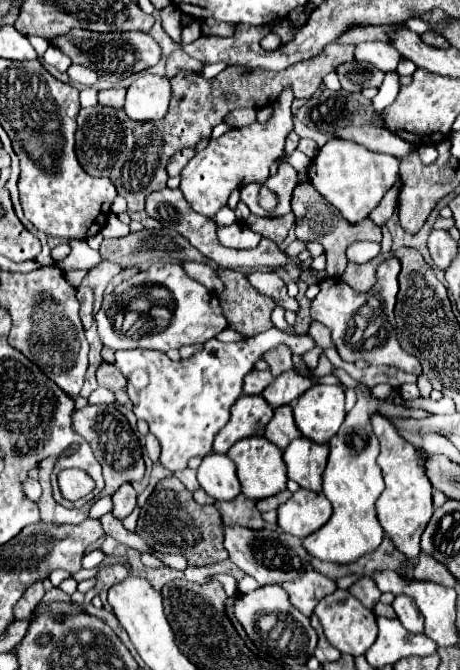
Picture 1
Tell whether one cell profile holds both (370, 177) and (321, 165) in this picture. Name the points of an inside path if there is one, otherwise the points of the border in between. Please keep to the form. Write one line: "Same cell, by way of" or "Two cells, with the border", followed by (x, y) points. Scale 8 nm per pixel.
Same cell, by way of (344, 181)

